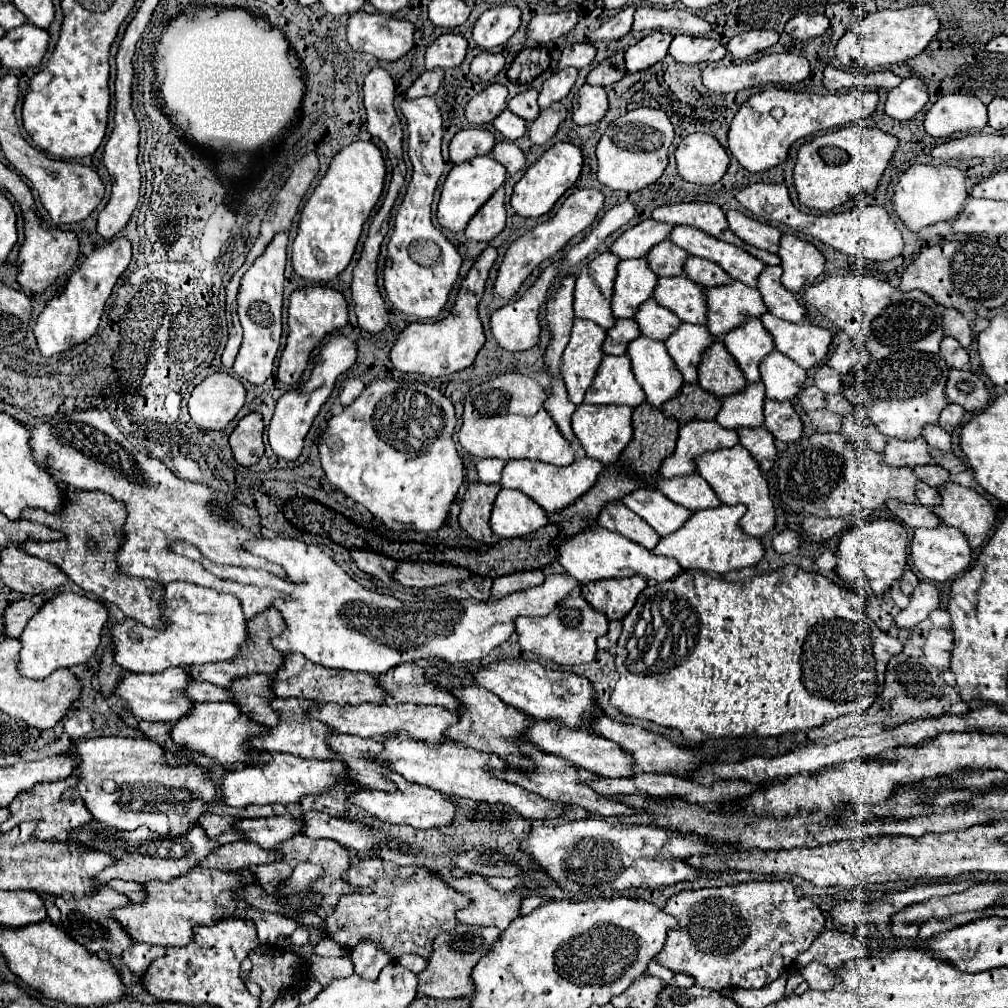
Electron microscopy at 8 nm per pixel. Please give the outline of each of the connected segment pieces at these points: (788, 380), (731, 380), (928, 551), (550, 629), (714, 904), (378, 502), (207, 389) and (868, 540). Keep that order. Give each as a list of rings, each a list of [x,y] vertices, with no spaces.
[[[777,350],[771,356],[767,356],[765,362],[761,362],[759,366],[769,400],[793,400],[801,392],[803,382],[807,378],[807,372],[801,366],[797,366],[791,358],[783,356]]]
[[[715,342],[711,348],[707,348],[699,364],[699,386],[721,400],[745,390],[747,380],[737,362],[725,350],[723,342]]]
[[[937,526],[937,528],[917,528],[911,540],[911,560],[915,564],[915,568],[929,578],[931,582],[945,582],[951,580],[953,576],[965,572],[971,564],[971,548],[969,542],[965,538],[965,534],[961,530],[955,530],[951,526]]]
[[[571,594],[563,602],[559,602],[555,610],[547,616],[515,618],[515,632],[519,634],[521,650],[533,652],[561,666],[575,666],[575,664],[587,664],[595,658],[597,652],[595,640],[607,632],[607,624],[609,620],[603,612],[593,610],[593,606],[585,602],[585,598]]]
[[[789,880],[683,890],[671,896],[665,910],[677,918],[679,930],[667,934],[657,962],[717,992],[723,988],[763,988],[777,980],[825,926],[821,910],[799,896]]]
[[[375,380],[371,382],[363,394],[349,404],[341,416],[333,416],[323,432],[323,436],[319,438],[319,454],[321,454],[321,466],[329,478],[331,484],[335,484],[337,488],[341,488],[349,498],[357,500],[359,504],[363,504],[375,518],[379,518],[389,530],[397,532],[397,530],[405,530],[405,528],[415,528],[421,532],[437,532],[441,526],[445,526],[447,516],[449,516],[449,506],[453,504],[461,484],[463,484],[463,460],[457,454],[455,442],[453,442],[453,432],[455,432],[455,410],[453,404],[447,396],[443,396],[439,390],[435,388],[427,388],[423,386],[423,382],[407,382],[407,380]]]
[[[225,372],[207,376],[189,398],[193,422],[205,430],[225,430],[245,402],[243,384]]]
[[[875,520],[867,522],[861,528],[849,530],[841,536],[837,546],[837,574],[843,580],[857,580],[861,572],[869,578],[875,596],[881,596],[885,590],[899,580],[907,566],[907,530],[895,520]]]

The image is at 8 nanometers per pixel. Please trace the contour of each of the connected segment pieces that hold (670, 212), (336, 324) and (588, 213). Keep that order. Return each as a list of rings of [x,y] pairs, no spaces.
[[[681,202],[681,204],[667,204],[661,208],[655,208],[651,218],[659,220],[659,222],[667,222],[667,224],[687,224],[693,228],[699,228],[719,240],[725,240],[729,244],[735,244],[743,250],[747,250],[749,254],[753,254],[755,258],[763,260],[765,264],[773,266],[779,264],[781,258],[777,254],[771,254],[767,250],[759,250],[747,242],[743,242],[741,238],[737,238],[729,226],[727,226],[727,218],[725,212],[717,206],[717,204],[707,204],[707,202]]]
[[[309,286],[309,288],[299,288],[291,294],[289,298],[289,336],[287,336],[287,344],[285,350],[281,354],[279,360],[279,380],[287,386],[295,386],[299,384],[311,350],[333,330],[341,330],[343,326],[347,326],[347,302],[343,298],[341,292],[327,288],[327,286]]]
[[[577,190],[575,194],[571,194],[563,202],[563,206],[557,210],[557,214],[551,220],[535,226],[531,232],[527,232],[525,236],[517,238],[511,244],[511,248],[507,250],[507,254],[505,254],[505,258],[503,258],[501,266],[499,266],[499,276],[495,280],[495,292],[501,298],[511,300],[517,294],[519,286],[527,280],[527,276],[531,276],[531,272],[541,262],[545,262],[547,258],[557,254],[573,236],[577,236],[579,232],[585,232],[593,224],[593,220],[597,218],[599,210],[603,208],[603,202],[605,202],[605,196],[599,190]]]

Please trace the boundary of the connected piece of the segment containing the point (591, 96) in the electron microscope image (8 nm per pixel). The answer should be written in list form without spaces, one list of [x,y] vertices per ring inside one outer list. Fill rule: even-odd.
[[[583,84],[573,98],[573,122],[575,124],[597,124],[607,112],[605,88]]]

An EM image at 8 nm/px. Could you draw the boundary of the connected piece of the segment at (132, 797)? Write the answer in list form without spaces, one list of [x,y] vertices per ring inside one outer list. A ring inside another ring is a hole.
[[[121,736],[91,738],[79,742],[75,746],[75,754],[81,758],[81,764],[77,768],[77,776],[81,778],[81,782],[69,792],[75,796],[79,794],[85,800],[85,806],[89,808],[93,818],[111,828],[135,830],[139,826],[147,826],[151,832],[157,834],[171,830],[173,836],[179,836],[189,832],[189,828],[197,824],[199,816],[207,812],[209,804],[215,802],[215,782],[211,778],[211,770],[189,762],[185,756],[175,756],[175,764],[169,764],[165,758],[167,748],[163,748],[159,742],[147,738],[121,738]],[[103,780],[113,780],[115,790],[105,792]]]

